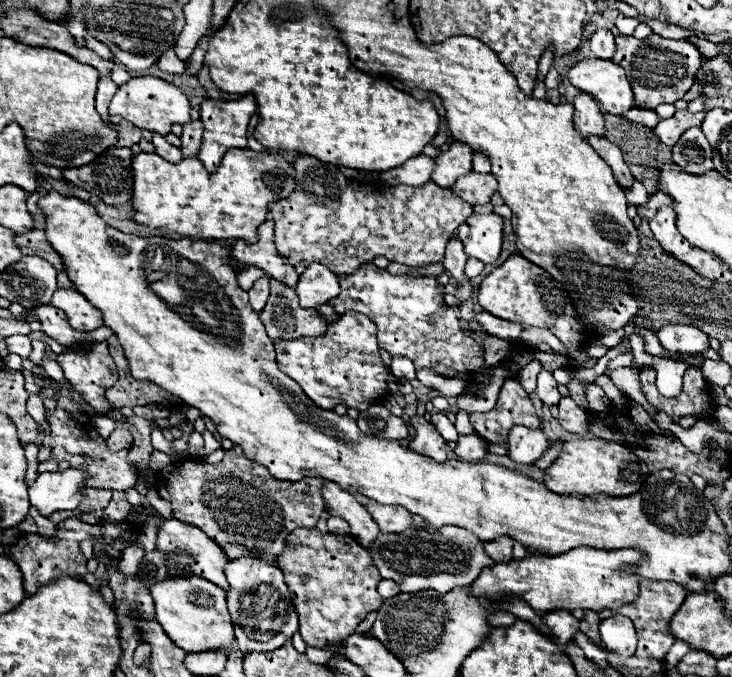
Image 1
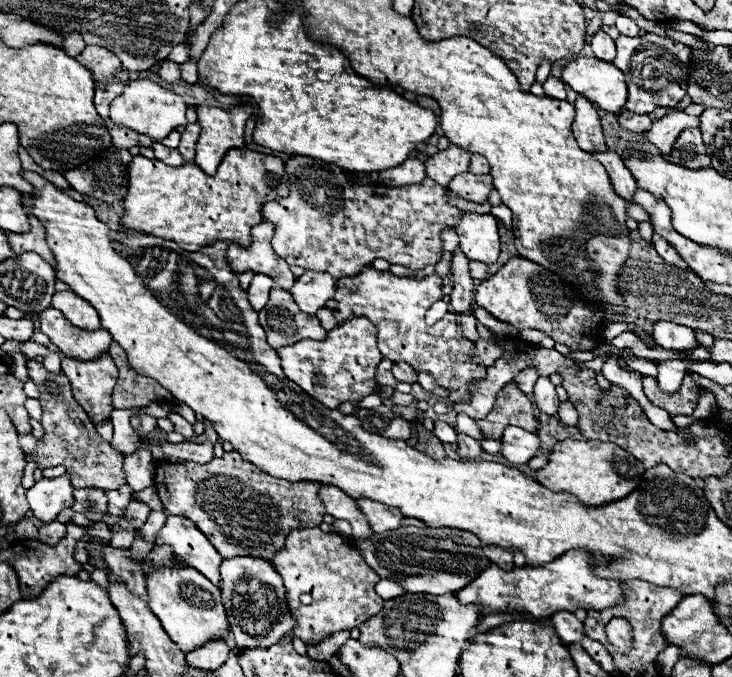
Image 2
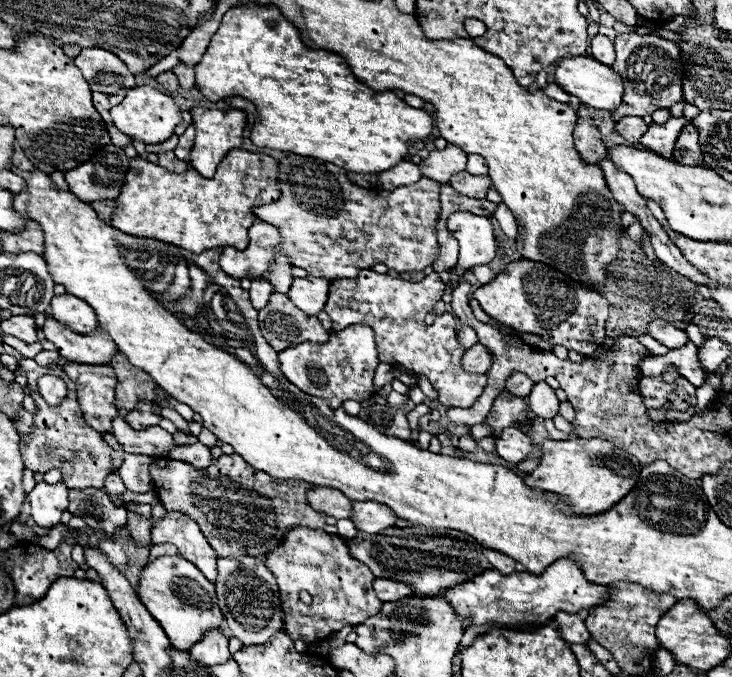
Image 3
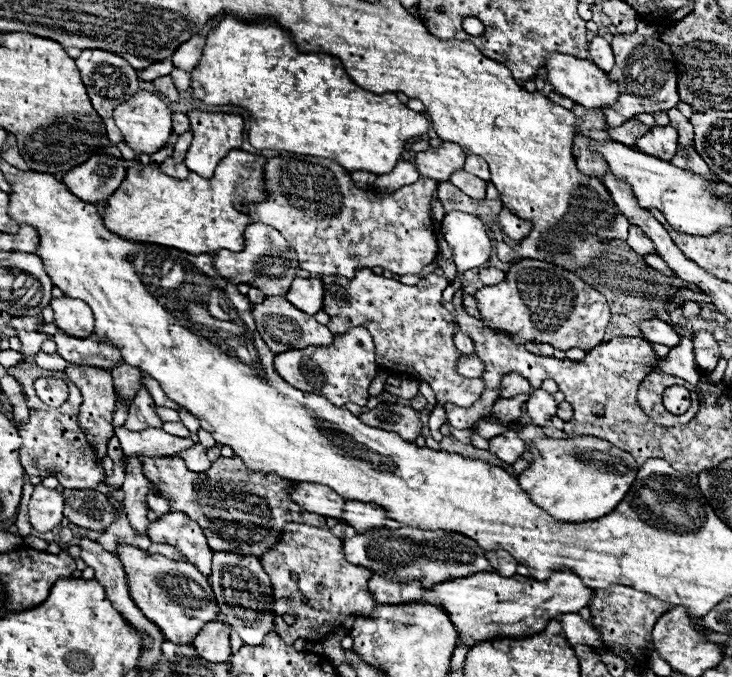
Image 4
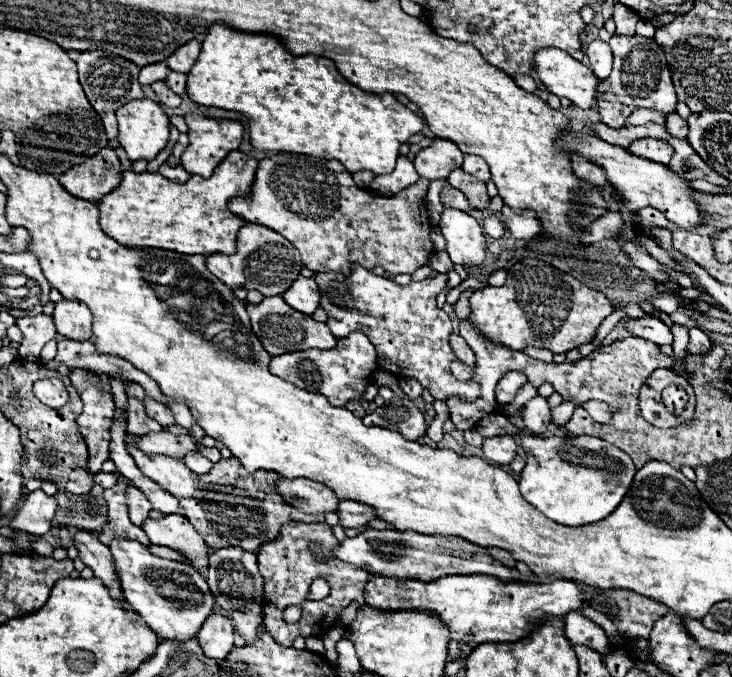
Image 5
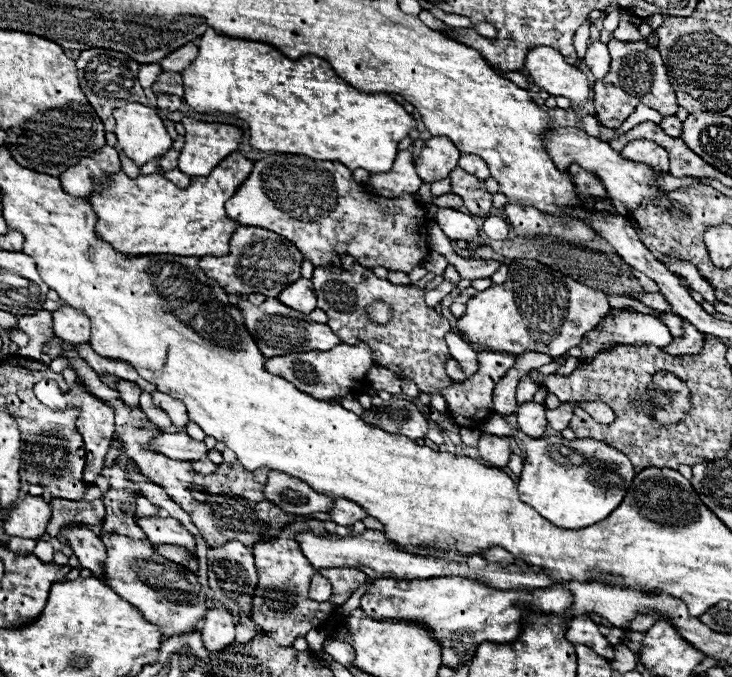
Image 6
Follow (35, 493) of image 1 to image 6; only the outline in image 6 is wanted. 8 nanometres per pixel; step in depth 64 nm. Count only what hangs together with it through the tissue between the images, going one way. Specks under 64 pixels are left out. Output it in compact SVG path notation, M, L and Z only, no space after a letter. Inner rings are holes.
M26 496L10 510L4 520L4 532L8 536L38 540L46 534L50 514L50 504L46 504L42 496Z

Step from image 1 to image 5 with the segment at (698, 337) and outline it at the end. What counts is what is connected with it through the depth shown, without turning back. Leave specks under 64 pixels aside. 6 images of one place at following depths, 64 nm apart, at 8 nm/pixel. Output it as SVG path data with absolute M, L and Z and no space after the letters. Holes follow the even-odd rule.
M644 316L644 318L636 318L636 320L628 320L626 330L630 332L630 336L650 340L656 346L672 344L670 328L662 320L658 320L656 316Z

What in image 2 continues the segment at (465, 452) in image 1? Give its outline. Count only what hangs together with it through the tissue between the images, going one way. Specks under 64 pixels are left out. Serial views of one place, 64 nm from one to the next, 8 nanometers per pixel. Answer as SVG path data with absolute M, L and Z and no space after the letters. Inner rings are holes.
M458 434L458 454L462 458L478 458L480 452L482 452L480 440L474 440L466 434Z

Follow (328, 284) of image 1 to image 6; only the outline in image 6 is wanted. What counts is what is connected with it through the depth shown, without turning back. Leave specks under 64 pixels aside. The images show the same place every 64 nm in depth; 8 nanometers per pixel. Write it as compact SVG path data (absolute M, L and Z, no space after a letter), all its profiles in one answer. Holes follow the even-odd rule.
M300 278L294 284L290 284L286 290L282 290L282 294L278 294L278 300L284 306L298 310L302 314L310 314L316 308L316 294L312 282L306 278Z

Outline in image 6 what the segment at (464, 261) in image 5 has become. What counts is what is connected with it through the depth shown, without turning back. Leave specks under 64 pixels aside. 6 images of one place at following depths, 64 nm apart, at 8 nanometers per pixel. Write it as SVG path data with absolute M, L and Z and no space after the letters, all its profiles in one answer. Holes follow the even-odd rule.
M440 208L436 212L436 224L454 242L458 238L470 240L470 238L478 236L478 228L476 228L474 218L468 216L468 214L462 214L454 208Z

